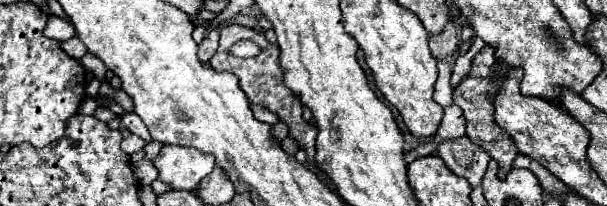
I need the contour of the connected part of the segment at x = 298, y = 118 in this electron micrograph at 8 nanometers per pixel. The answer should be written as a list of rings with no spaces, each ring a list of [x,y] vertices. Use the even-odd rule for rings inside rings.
[[[226,25],[220,31],[220,47],[218,47],[218,53],[210,59],[210,65],[216,71],[230,71],[230,73],[234,73],[238,77],[240,89],[246,93],[248,101],[258,103],[258,105],[266,107],[268,111],[272,111],[274,115],[278,115],[278,119],[288,125],[288,135],[298,143],[300,149],[306,151],[306,161],[310,165],[316,165],[316,159],[314,159],[316,145],[314,145],[314,141],[316,141],[318,129],[302,119],[302,103],[300,103],[300,99],[296,97],[296,93],[292,89],[288,89],[284,85],[284,73],[282,73],[282,67],[280,67],[280,61],[278,61],[278,51],[280,49],[276,45],[272,45],[262,33],[258,33],[254,29],[248,29],[244,25]],[[242,39],[250,39],[250,41],[258,43],[262,53],[258,57],[252,57],[252,59],[240,59],[240,57],[228,55],[228,49],[236,41],[242,41]]]

